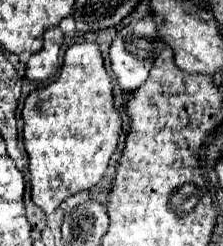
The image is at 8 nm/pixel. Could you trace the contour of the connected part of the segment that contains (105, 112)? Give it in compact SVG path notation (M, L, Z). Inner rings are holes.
M96 43L72 45L64 55L64 63L58 77L42 91L28 95L22 119L24 119L24 147L30 157L32 201L46 215L50 215L60 207L60 203L66 197L92 189L104 177L108 161L114 155L122 133L122 117L116 111L112 97L112 77L104 67L104 59L98 45Z

